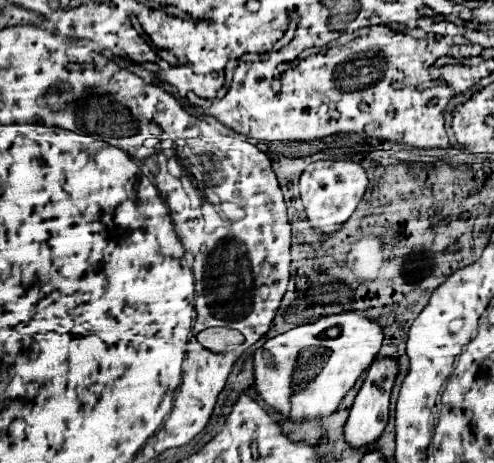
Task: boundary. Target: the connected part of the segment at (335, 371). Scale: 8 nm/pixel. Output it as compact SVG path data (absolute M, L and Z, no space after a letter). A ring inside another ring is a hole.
M344 312L344 314L328 314L320 316L314 322L296 326L284 334L278 334L264 342L260 350L254 354L254 376L256 376L256 390L266 404L274 410L282 412L284 416L292 418L292 422L304 420L318 420L326 418L336 412L342 396L354 386L360 374L372 364L384 340L382 326L376 320L370 320L366 314L358 312ZM264 350L270 354L270 360L264 360Z

